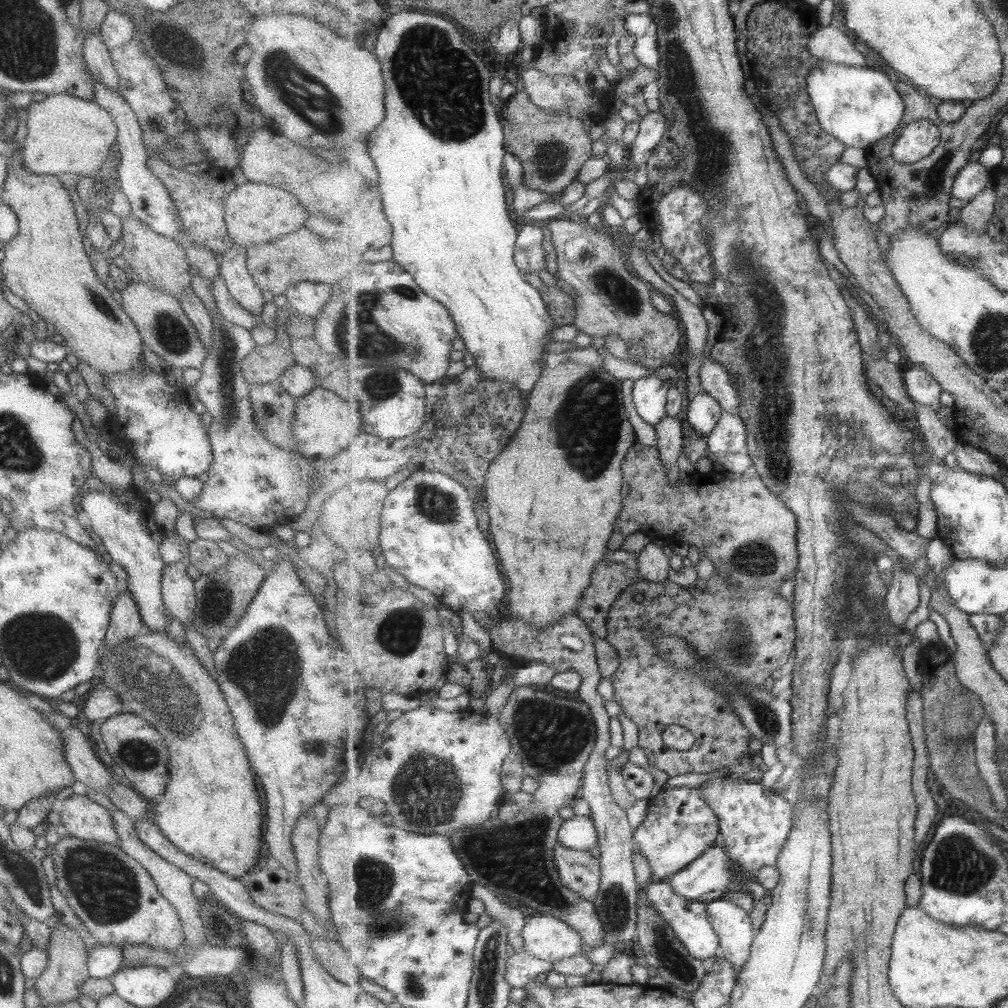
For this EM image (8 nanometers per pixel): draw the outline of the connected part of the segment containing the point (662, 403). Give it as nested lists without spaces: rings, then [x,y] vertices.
[[[656,374],[638,379],[634,384],[634,402],[643,420],[654,426],[659,425],[668,415],[672,393],[667,381]]]

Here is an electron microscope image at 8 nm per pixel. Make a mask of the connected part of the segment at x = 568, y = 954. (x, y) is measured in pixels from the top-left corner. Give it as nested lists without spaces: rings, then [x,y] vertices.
[[[552,915],[528,916],[524,928],[527,949],[544,961],[559,962],[588,951],[584,936],[565,920]]]

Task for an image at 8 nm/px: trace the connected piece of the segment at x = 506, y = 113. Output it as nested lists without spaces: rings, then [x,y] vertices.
[[[527,90],[518,91],[504,103],[501,116],[505,126],[506,144],[510,153],[522,159],[525,181],[533,189],[559,195],[574,184],[586,162],[594,156],[594,140],[586,130],[584,119],[540,108]]]

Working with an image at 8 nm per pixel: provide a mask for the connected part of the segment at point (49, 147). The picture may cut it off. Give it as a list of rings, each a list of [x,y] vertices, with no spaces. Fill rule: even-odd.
[[[55,94],[55,95],[47,95],[47,97],[42,101],[36,101],[32,103],[29,107],[26,108],[28,114],[28,120],[26,122],[28,134],[22,143],[22,166],[28,170],[28,172],[32,172],[32,174],[50,174],[50,175],[58,175],[58,174],[76,174],[81,177],[90,177],[93,180],[98,181],[100,183],[100,189],[106,189],[102,186],[102,178],[98,176],[98,171],[100,171],[100,167],[102,167],[102,163],[106,161],[106,157],[111,154],[111,146],[114,142],[117,141],[118,136],[118,127],[116,127],[116,123],[114,123],[114,119],[110,116],[110,113],[106,111],[106,109],[102,108],[96,101],[86,100],[80,98],[78,96],[72,96],[71,94]]]

